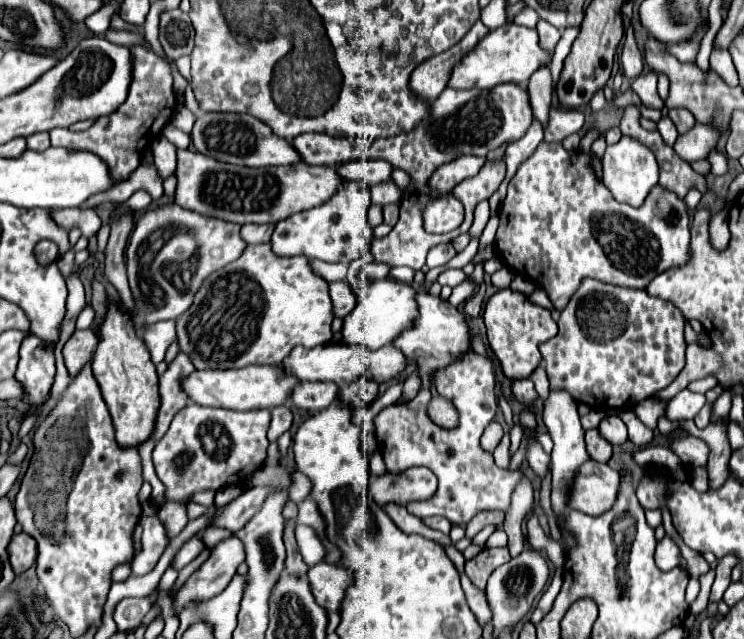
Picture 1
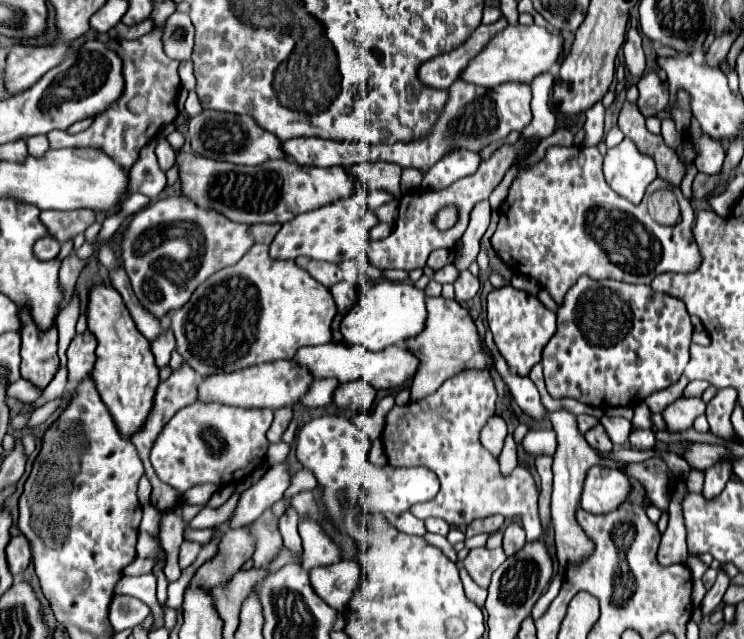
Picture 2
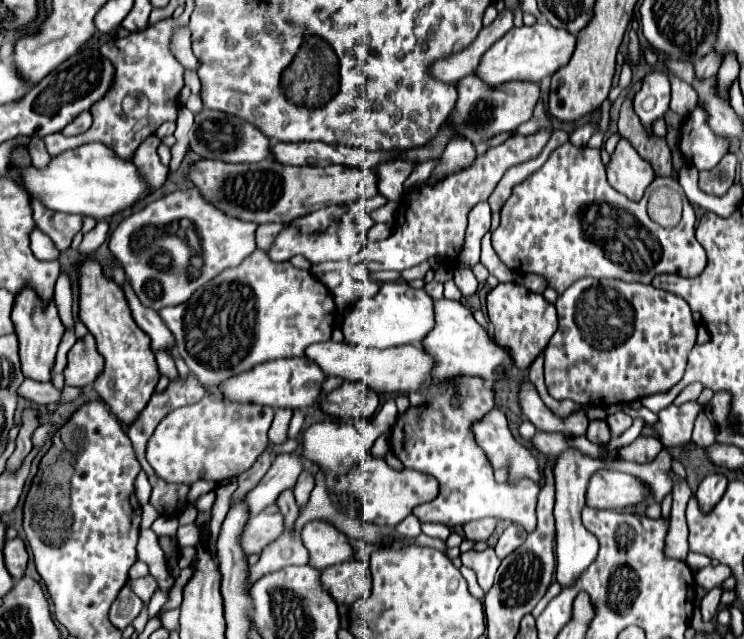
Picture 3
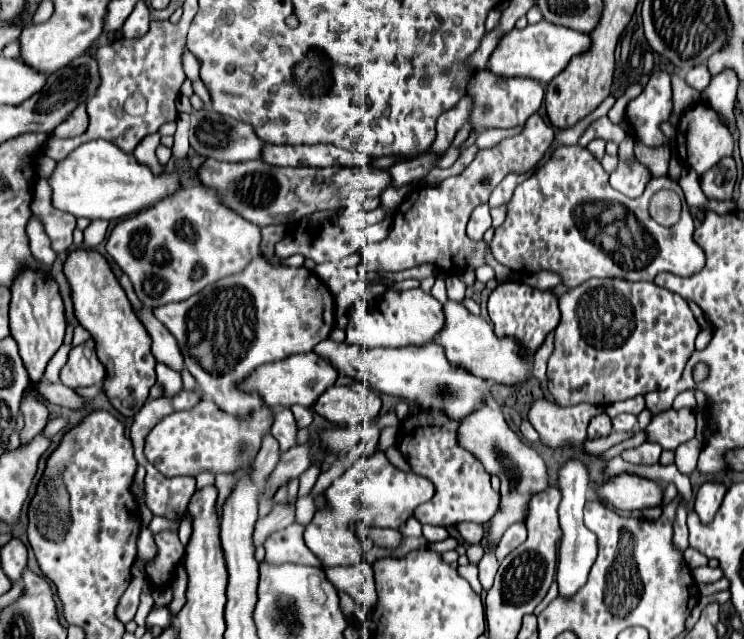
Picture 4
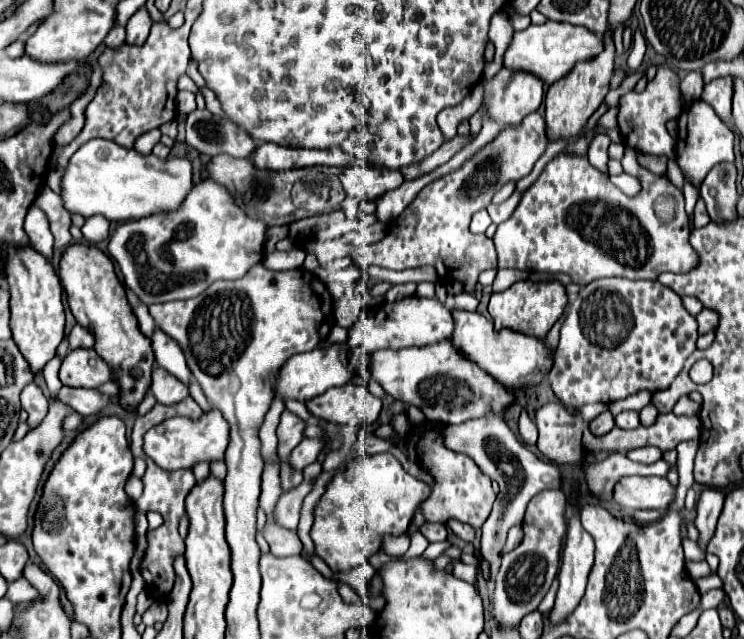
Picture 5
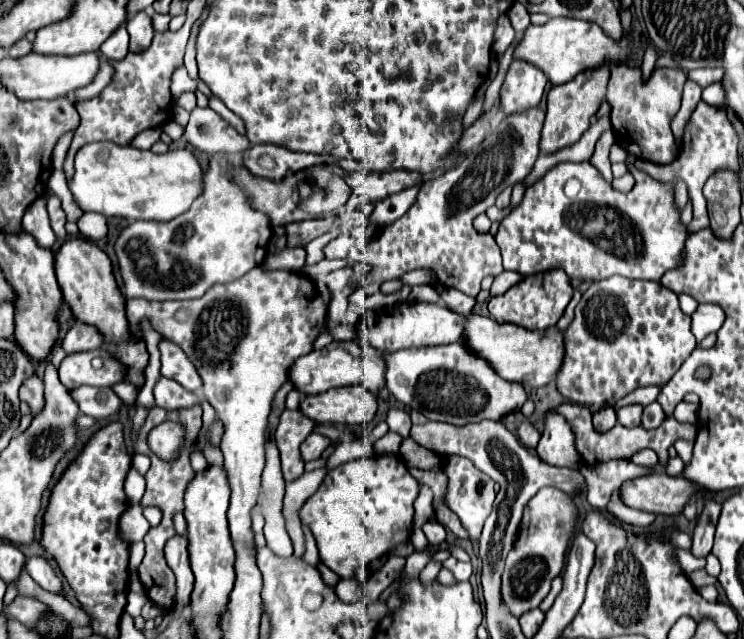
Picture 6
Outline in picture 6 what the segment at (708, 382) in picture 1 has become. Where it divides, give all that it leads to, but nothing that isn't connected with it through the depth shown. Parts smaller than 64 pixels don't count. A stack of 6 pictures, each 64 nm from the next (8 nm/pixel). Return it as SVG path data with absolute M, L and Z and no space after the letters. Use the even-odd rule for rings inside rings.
M680 402L674 410L674 418L680 422L696 422L698 414L698 406L696 404L688 404L688 402Z

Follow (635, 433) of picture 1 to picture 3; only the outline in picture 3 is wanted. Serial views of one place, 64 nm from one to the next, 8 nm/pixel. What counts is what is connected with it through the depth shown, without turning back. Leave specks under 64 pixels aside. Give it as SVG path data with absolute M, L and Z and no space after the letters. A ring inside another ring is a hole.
M638 436L630 446L620 448L618 454L622 460L634 460L634 462L650 462L656 458L656 454L662 450L662 444L658 438L652 436Z

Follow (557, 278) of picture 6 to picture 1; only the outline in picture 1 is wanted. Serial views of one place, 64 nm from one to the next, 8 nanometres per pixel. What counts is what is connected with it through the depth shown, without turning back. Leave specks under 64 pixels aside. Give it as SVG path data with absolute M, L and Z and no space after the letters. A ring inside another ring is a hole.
M510 288L496 292L488 302L484 310L484 324L486 324L486 336L488 344L498 358L502 372L508 380L522 380L528 378L538 364L542 362L542 354L538 346L552 336L556 336L558 328L550 314L550 310L532 304L524 294L514 292Z

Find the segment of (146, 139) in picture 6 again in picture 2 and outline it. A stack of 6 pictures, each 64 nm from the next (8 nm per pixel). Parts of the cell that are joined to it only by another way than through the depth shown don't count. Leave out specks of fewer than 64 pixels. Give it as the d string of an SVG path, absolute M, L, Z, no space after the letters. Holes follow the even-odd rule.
M152 140L144 150L140 150L140 158L128 174L128 194L140 192L156 200L158 194L164 190L166 174L160 170L158 160L154 156L154 142L156 140Z

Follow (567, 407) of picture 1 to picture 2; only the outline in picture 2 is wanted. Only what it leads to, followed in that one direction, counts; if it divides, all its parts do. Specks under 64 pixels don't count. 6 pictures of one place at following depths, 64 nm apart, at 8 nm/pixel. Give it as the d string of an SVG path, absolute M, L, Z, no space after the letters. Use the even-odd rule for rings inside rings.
M560 408L556 412L548 414L548 420L552 424L552 430L556 432L556 452L554 452L554 464L552 464L552 472L554 472L554 484L552 484L552 526L556 530L556 556L560 562L560 570L564 570L570 562L580 562L586 554L592 554L592 540L584 534L584 530L578 526L574 514L578 510L580 504L580 494L582 494L582 484L586 478L586 470L588 466L594 464L604 464L604 466L612 466L616 468L614 462L610 460L602 460L594 454L594 450L588 446L588 442L584 440L584 436L578 430L578 422L576 416L570 414L568 410Z

